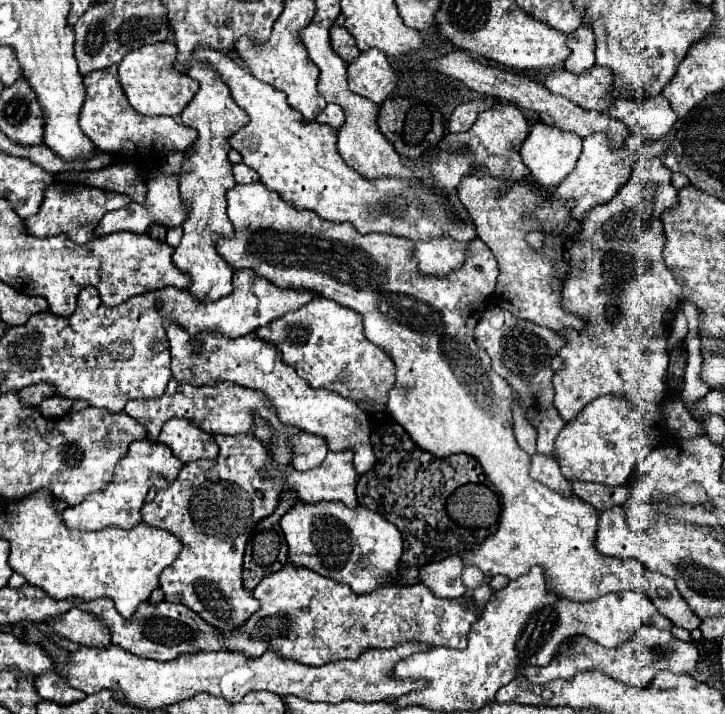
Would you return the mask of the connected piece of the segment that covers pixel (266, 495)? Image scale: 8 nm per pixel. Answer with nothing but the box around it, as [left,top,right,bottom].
[141,435,291,635]

